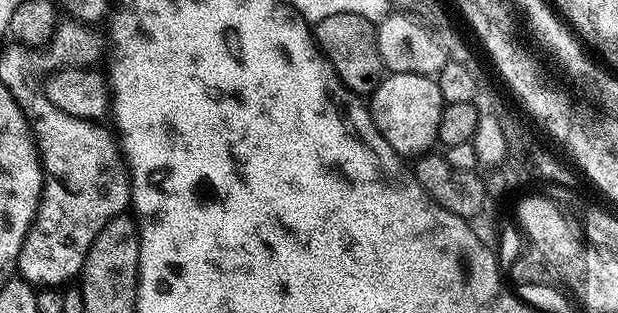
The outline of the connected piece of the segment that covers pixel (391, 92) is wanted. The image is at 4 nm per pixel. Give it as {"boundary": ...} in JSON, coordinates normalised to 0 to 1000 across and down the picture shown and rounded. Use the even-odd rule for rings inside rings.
{"boundary":[[[629,230],[602,297],[594,342],[604,371],[613,428],[650,505],[680,502],[693,489],[699,460],[709,457],[707,419],[717,323],[714,291],[701,243]]]}

